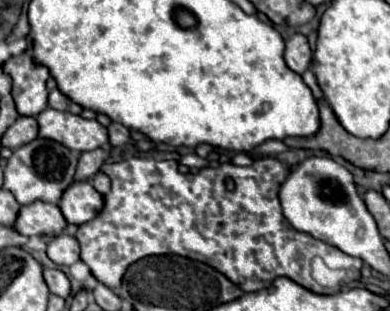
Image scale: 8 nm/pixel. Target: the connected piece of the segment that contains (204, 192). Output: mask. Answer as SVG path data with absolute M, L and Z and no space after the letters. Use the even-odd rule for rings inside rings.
M126 156L118 162L108 162L100 168L100 172L104 172L112 180L112 190L104 196L104 208L98 212L98 216L78 226L76 240L80 242L80 260L90 268L92 276L108 288L120 286L126 268L144 256L178 254L214 266L244 292L258 292L270 286L274 278L286 276L316 294L330 294L328 288L320 286L312 278L312 258L320 256L326 266L352 270L352 274L358 274L364 262L360 258L344 254L342 250L322 240L312 238L310 234L294 230L290 222L286 222L286 216L282 214L282 206L278 202L278 190L282 182L286 182L290 170L292 168L282 160L268 156L256 158L252 166L222 164L218 168L204 168L198 174L180 174L174 160L154 162L146 156ZM226 180L234 180L234 190L226 188Z

